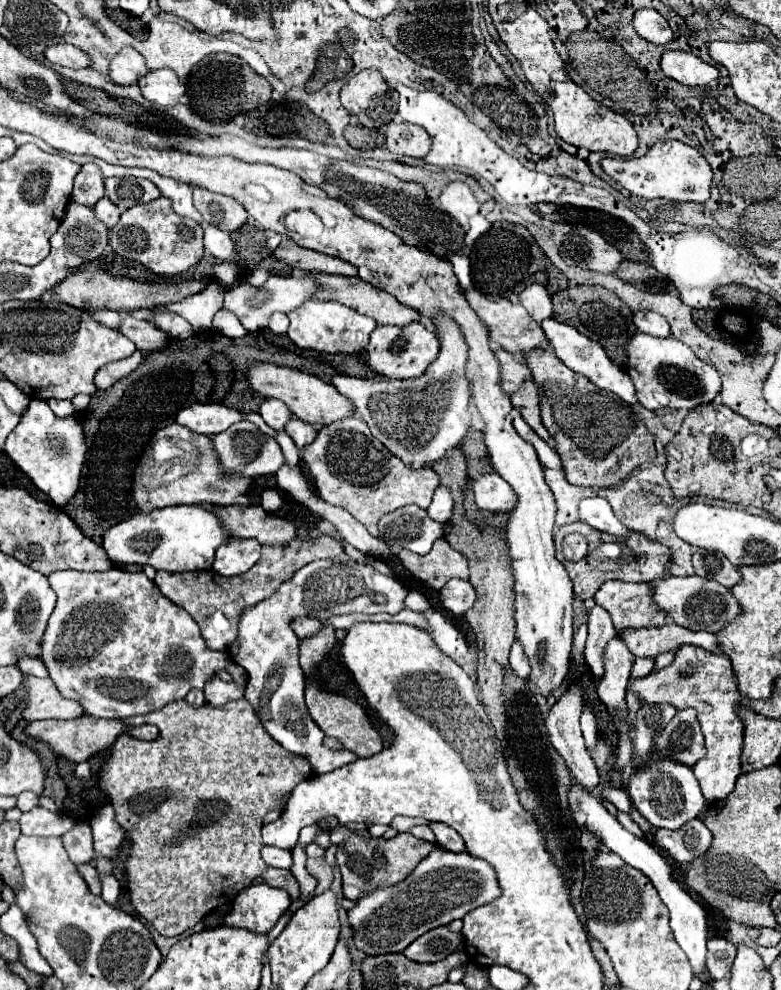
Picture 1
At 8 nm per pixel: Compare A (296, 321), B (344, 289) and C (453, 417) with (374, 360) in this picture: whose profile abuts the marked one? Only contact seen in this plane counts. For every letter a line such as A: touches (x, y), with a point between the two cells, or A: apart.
A: touches (369, 336)
B: touches (400, 325)
C: touches (427, 366)

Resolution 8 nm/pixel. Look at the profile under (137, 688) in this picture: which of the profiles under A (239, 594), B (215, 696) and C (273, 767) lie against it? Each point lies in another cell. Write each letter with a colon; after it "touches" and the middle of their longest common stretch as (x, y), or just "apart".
A: touches (189, 615)
B: touches (207, 680)
C: touches (165, 705)

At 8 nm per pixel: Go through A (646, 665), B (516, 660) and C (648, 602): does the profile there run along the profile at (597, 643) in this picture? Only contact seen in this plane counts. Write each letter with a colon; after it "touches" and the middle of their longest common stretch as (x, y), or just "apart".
A: apart
B: apart
C: touches (607, 613)

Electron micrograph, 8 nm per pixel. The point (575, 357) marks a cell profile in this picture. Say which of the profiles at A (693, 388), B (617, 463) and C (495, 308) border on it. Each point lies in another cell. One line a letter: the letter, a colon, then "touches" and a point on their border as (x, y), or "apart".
A: touches (633, 384)
B: touches (587, 378)
C: touches (545, 335)

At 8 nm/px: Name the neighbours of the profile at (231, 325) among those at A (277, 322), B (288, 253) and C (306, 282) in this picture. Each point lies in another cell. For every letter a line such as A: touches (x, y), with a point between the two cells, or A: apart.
A: apart
B: apart
C: touches (237, 317)

